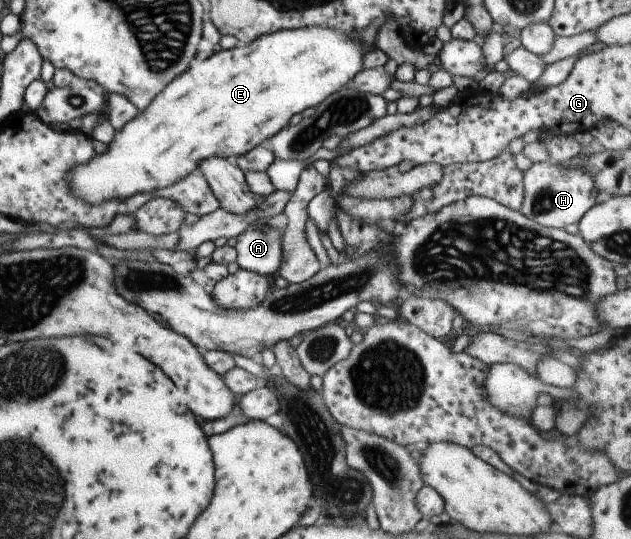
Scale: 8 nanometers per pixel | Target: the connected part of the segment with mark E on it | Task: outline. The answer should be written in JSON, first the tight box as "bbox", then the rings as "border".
{"bbox":[67,26,370,205],"border":[[[312,26],[296,30],[276,31],[264,36],[260,35],[250,44],[237,45],[229,50],[220,49],[217,53],[212,53],[202,61],[193,58],[188,68],[182,74],[176,76],[170,84],[167,84],[164,90],[156,96],[156,100],[152,100],[152,104],[148,104],[148,108],[144,108],[144,112],[138,112],[132,120],[126,121],[126,124],[123,124],[116,130],[114,140],[108,144],[108,148],[106,148],[104,154],[94,154],[88,164],[77,164],[71,171],[67,172],[67,186],[70,186],[69,190],[71,194],[75,198],[84,200],[86,204],[99,205],[104,200],[110,201],[110,198],[122,202],[134,196],[134,194],[140,192],[150,193],[156,189],[163,189],[181,181],[190,173],[196,173],[197,165],[204,159],[212,157],[226,159],[228,156],[239,157],[247,153],[251,148],[259,145],[260,142],[266,140],[266,138],[270,138],[281,128],[284,128],[294,114],[298,114],[302,110],[306,110],[306,108],[315,107],[328,95],[335,93],[340,88],[344,88],[346,82],[349,82],[356,73],[360,72],[361,57],[370,49],[366,49],[363,45],[360,45],[355,38],[351,33],[346,35],[344,31],[338,29],[325,29],[323,26]]]}

